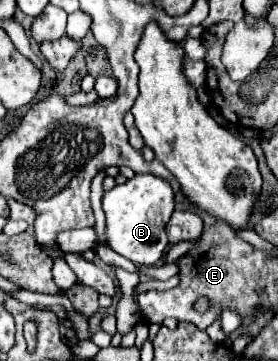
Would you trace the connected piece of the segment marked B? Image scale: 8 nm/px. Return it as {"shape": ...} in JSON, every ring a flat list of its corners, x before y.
{"shape":[[138,174,126,184,104,192,102,204,106,212,106,244,114,252,140,266,154,266,164,256,164,250,168,246,164,226,174,212,174,192,170,184,158,176]]}

